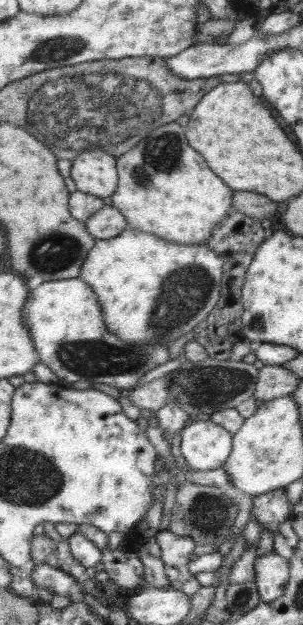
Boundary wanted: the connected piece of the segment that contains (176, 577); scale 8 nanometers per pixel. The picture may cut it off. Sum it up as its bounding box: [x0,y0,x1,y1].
[154,529,201,597]

